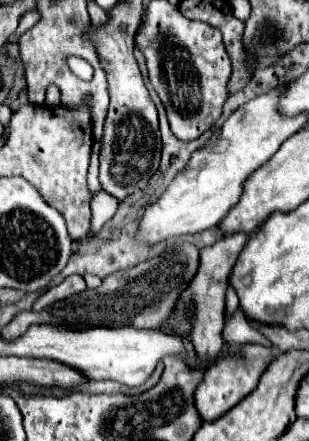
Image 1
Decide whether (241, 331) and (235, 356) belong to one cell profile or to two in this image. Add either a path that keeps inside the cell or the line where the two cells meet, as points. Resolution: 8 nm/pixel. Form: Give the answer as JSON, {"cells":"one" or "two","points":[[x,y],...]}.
{"cells":"two","points":[[229,346],[240,346],[248,343],[255,343],[272,348]]}

